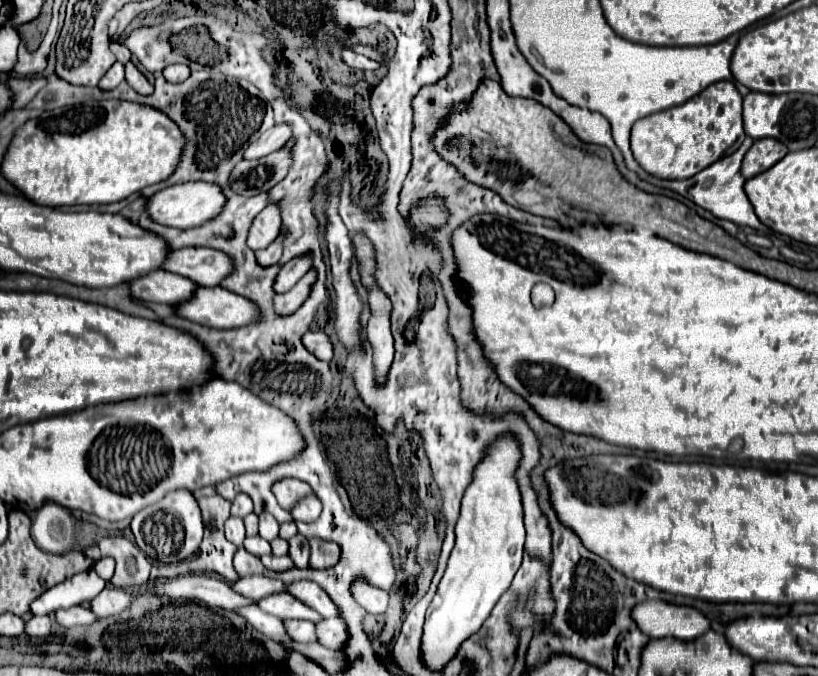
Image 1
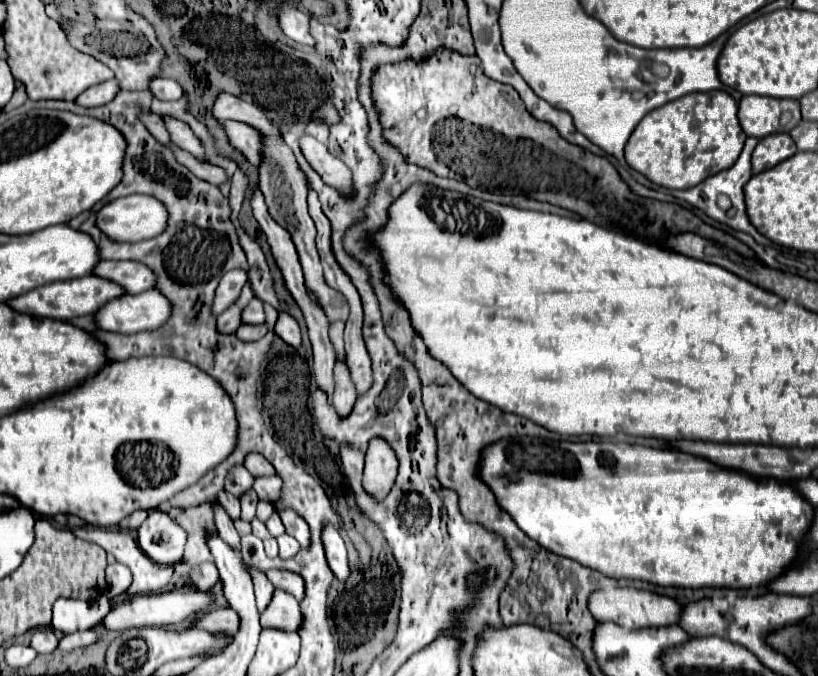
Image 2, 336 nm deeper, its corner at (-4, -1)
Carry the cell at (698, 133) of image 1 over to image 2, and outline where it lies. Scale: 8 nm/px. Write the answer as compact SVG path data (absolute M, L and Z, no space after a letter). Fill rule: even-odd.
M722 89L690 93L670 101L664 107L650 111L650 115L638 123L626 145L626 161L656 185L666 189L690 189L706 177L732 167L738 159L746 133L742 131L736 113L736 101ZM694 119L698 121L698 129L692 129Z

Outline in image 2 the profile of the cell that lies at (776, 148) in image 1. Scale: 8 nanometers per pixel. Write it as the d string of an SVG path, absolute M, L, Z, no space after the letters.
M776 133L770 137L762 137L752 153L752 173L760 173L770 169L796 153L796 143L786 133Z

